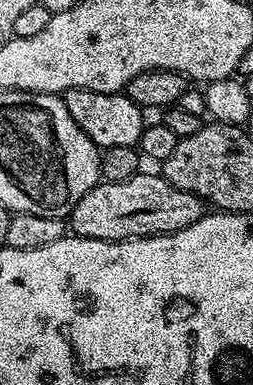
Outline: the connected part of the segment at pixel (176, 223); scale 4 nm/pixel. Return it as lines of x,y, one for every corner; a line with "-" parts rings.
138,172
131,180
122,182
98,182
87,196
83,196
83,200
79,200
79,204
73,206
67,219
72,233
79,238
123,242
154,234
173,234
195,224
195,220
203,216
203,203
199,196
175,188
160,173
145,173

